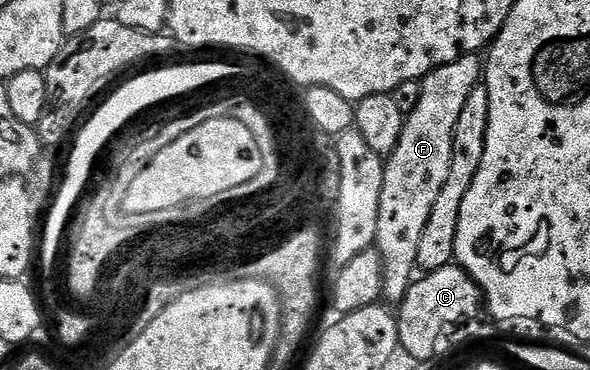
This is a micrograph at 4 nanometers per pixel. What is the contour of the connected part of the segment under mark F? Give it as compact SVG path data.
M477 54L464 56L447 66L431 69L421 81L419 106L415 106L415 110L411 110L411 114L405 118L403 134L399 134L399 146L395 146L395 150L385 160L383 190L379 194L379 226L375 226L377 239L375 247L383 262L381 294L386 301L390 300L388 301L390 305L399 305L415 281L415 273L418 271L419 242L423 242L423 229L427 227L427 221L431 219L431 210L443 190L443 182L447 182L447 174L451 174L455 122L459 122L459 113L463 111L463 105L467 103L471 90L478 88L482 80L483 60Z

